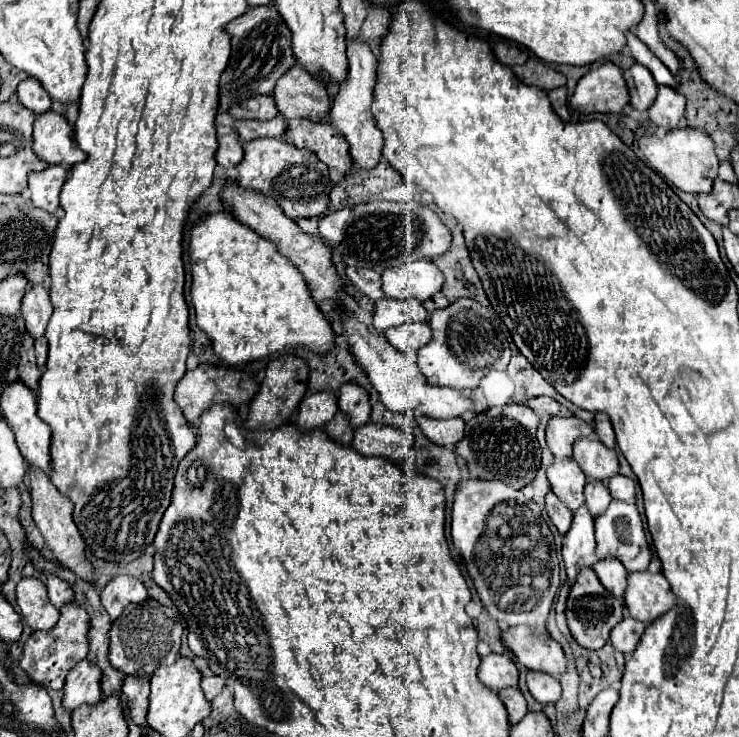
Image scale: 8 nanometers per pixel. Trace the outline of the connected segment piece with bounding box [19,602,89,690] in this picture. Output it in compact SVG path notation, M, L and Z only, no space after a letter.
M75 602L67 604L65 608L61 608L59 622L57 622L57 626L53 630L49 630L49 632L33 632L29 636L29 640L25 642L25 646L23 646L23 660L19 662L21 670L25 670L27 676L35 684L41 684L41 686L51 688L51 690L63 690L67 674L87 654L87 638L85 638L87 624L89 624L87 612L83 608L79 608Z

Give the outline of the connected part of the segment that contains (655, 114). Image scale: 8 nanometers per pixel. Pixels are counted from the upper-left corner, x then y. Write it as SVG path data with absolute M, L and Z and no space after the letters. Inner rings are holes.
M659 86L657 98L649 106L647 114L649 114L649 120L655 122L657 126L675 128L683 116L683 110L685 110L685 98L669 86Z

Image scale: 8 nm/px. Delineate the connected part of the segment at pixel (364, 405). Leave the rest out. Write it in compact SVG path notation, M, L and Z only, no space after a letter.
M345 384L339 392L339 410L347 416L353 428L359 428L369 422L371 404L369 396L357 384Z

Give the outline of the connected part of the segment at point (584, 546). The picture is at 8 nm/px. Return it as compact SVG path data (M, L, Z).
M583 504L573 518L571 530L563 536L563 564L567 570L569 582L575 580L577 572L585 566L597 562L595 556L595 536L593 536L593 516Z

